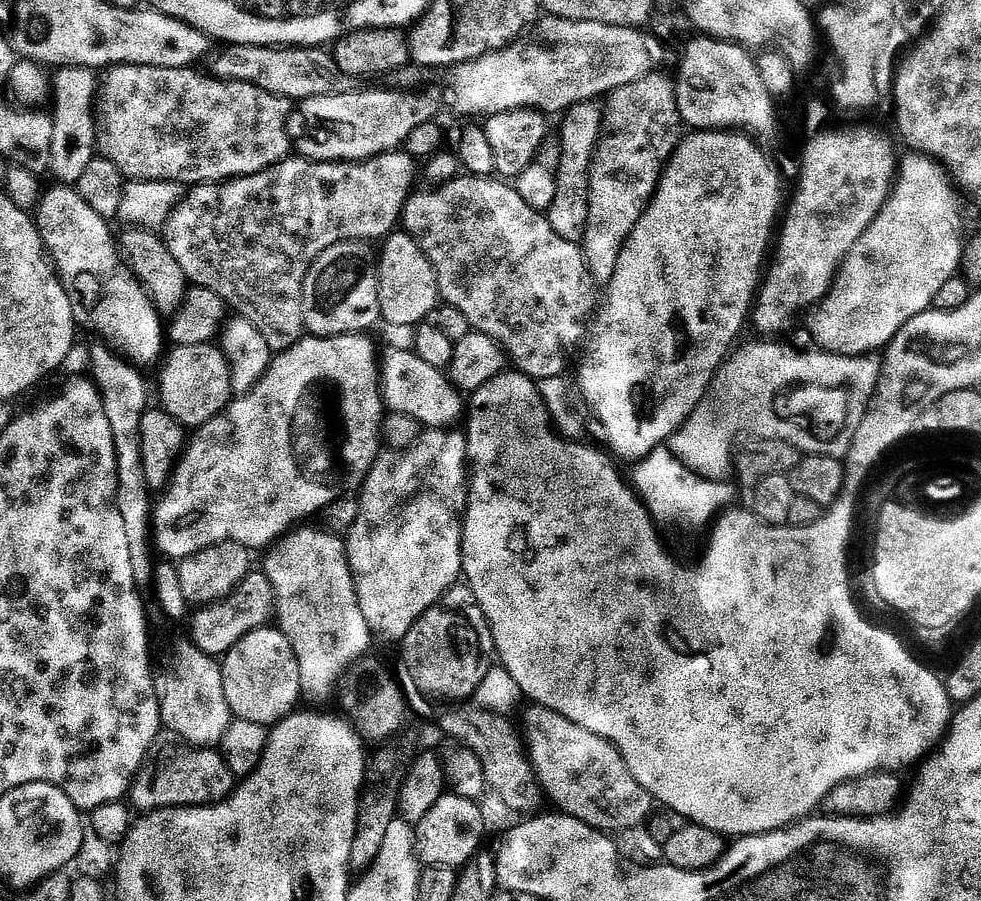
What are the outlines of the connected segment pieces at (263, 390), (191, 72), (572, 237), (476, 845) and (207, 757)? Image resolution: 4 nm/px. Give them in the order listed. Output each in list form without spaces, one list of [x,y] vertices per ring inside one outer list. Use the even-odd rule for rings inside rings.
[[[353,334],[308,336],[300,340],[289,352],[281,352],[273,359],[267,375],[251,392],[243,398],[235,399],[231,406],[225,408],[219,416],[215,416],[195,433],[196,441],[183,453],[184,461],[181,464],[179,461],[175,469],[169,492],[154,512],[154,544],[156,540],[157,546],[169,556],[165,556],[169,561],[187,560],[217,546],[239,546],[244,550],[268,548],[275,540],[283,541],[297,526],[311,521],[308,520],[311,516],[318,515],[320,511],[321,515],[325,510],[339,504],[341,500],[356,494],[352,492],[359,493],[365,487],[364,479],[371,474],[372,467],[380,456],[380,432],[382,436],[386,428],[386,403],[382,395],[382,364],[378,356],[376,360],[376,348],[372,345],[370,337],[371,335],[368,334]]]
[[[117,64],[109,69],[107,69],[105,78],[103,77],[102,83],[98,88],[98,148],[101,152],[103,159],[109,160],[110,162],[114,162],[114,166],[118,166],[118,170],[127,178],[129,181],[135,182],[137,180],[145,180],[146,182],[170,182],[171,184],[183,184],[185,186],[195,186],[198,184],[220,184],[221,182],[227,182],[229,180],[236,180],[240,176],[253,176],[254,174],[258,174],[262,170],[266,170],[267,168],[273,168],[275,164],[281,164],[283,160],[289,159],[291,150],[293,151],[294,144],[288,141],[288,115],[291,114],[292,108],[294,108],[293,101],[287,100],[285,96],[275,96],[274,94],[270,94],[266,90],[262,90],[258,86],[254,86],[253,84],[243,84],[242,82],[238,82],[237,80],[222,80],[217,78],[215,75],[207,74],[208,76],[203,76],[202,73],[196,72],[195,67],[190,68],[159,68],[158,66],[138,66],[137,64]]]
[[[596,102],[576,104],[563,113],[561,120],[564,121],[560,124],[560,136],[558,135],[560,161],[556,171],[554,202],[547,208],[546,215],[550,226],[554,226],[554,234],[566,238],[566,242],[580,244],[586,234],[586,222],[590,214],[588,191],[596,145],[602,139],[602,108]]]
[[[446,794],[421,824],[415,825],[416,851],[425,869],[463,870],[476,859],[484,844],[484,812],[474,800]]]
[[[179,747],[159,749],[160,757],[157,758],[156,769],[152,772],[151,807],[159,810],[223,805],[233,795],[238,784],[237,777],[228,768],[227,759],[211,749]]]

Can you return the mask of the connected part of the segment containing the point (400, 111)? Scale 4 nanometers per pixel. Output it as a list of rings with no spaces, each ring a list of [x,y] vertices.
[[[391,90],[392,92],[344,92],[337,91],[331,96],[315,96],[303,101],[304,124],[308,127],[308,136],[298,140],[298,152],[301,157],[317,162],[355,162],[369,160],[372,156],[381,156],[384,152],[397,151],[410,134],[410,130],[429,123],[433,119],[432,104],[423,100],[412,90]]]

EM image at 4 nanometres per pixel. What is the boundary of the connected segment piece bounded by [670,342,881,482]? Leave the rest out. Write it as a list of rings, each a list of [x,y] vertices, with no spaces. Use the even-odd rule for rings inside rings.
[[[780,342],[760,343],[764,344],[748,344],[745,348],[737,347],[729,355],[716,371],[716,377],[712,379],[712,384],[708,388],[708,393],[702,398],[702,402],[698,402],[688,421],[678,429],[670,441],[670,447],[679,460],[704,480],[724,482],[729,479],[728,475],[732,472],[732,447],[743,432],[749,432],[754,438],[753,441],[756,442],[762,440],[786,442],[786,436],[792,440],[800,438],[798,440],[800,445],[796,448],[802,454],[807,454],[812,448],[818,448],[818,446],[824,450],[824,444],[820,444],[822,440],[816,440],[818,432],[824,432],[826,438],[830,438],[830,442],[836,444],[840,450],[850,450],[855,431],[846,428],[846,424],[840,424],[838,412],[832,412],[832,406],[824,408],[824,414],[820,414],[820,408],[800,406],[802,400],[808,400],[810,396],[818,396],[818,390],[824,390],[824,388],[812,388],[810,384],[806,384],[804,386],[806,390],[802,388],[788,396],[788,390],[784,390],[788,386],[788,380],[792,382],[792,378],[796,380],[802,376],[812,378],[812,372],[816,370],[828,372],[824,376],[818,374],[816,378],[840,380],[840,376],[836,376],[836,368],[840,368],[846,378],[846,372],[852,372],[852,366],[854,366],[854,380],[870,380],[870,386],[875,387],[879,384],[881,361],[875,355],[836,356],[832,352],[811,350],[812,352],[804,352],[799,356],[798,353],[776,344]],[[770,392],[774,394],[780,392],[780,396],[776,398],[776,408],[786,418],[780,424],[782,426],[780,430],[770,430],[770,424],[766,424],[766,414],[770,414]],[[804,410],[810,410],[810,430],[808,430],[808,414],[806,414],[806,430],[804,430],[804,414],[802,414]],[[818,416],[824,416],[824,422],[816,422],[816,424],[824,424],[824,430],[820,428],[814,430],[812,418],[818,418]]]

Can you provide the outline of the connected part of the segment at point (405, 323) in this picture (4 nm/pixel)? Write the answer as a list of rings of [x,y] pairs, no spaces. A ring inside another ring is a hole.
[[[396,230],[383,241],[378,252],[378,302],[380,303],[380,318],[392,328],[415,329],[425,323],[428,316],[441,303],[438,278],[434,274],[434,266],[422,254],[418,242],[410,238],[407,232]]]

